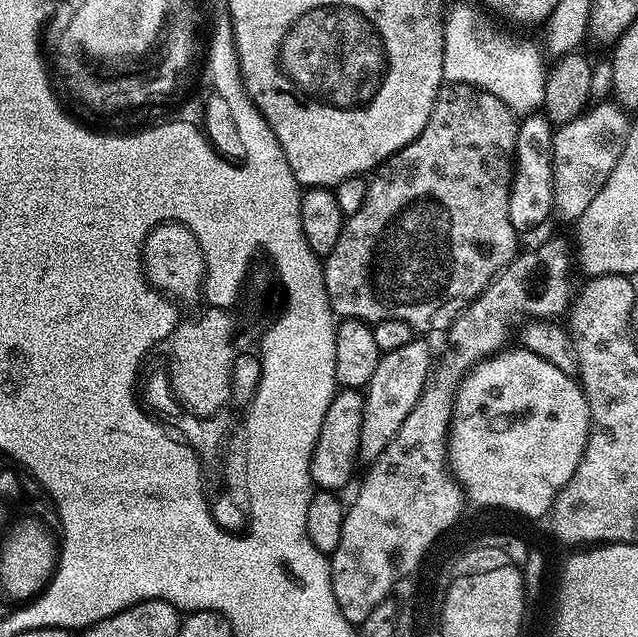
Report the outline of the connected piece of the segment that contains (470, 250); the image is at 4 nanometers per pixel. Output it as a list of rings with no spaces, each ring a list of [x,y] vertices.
[[[453,82],[451,84],[445,84],[441,86],[438,96],[434,100],[434,108],[430,112],[430,120],[426,120],[426,128],[422,128],[422,132],[418,132],[418,136],[410,144],[406,144],[398,152],[394,152],[385,162],[380,163],[376,167],[374,173],[371,175],[368,191],[366,192],[366,201],[363,202],[362,208],[358,208],[358,212],[347,215],[342,232],[338,236],[338,244],[334,244],[334,248],[323,259],[324,263],[324,287],[328,293],[328,299],[332,305],[332,312],[336,315],[337,319],[343,320],[345,318],[353,318],[359,322],[367,322],[369,324],[375,324],[382,320],[402,320],[406,324],[410,324],[410,328],[413,332],[424,332],[420,330],[440,330],[440,332],[447,331],[448,327],[452,325],[452,322],[465,308],[471,304],[473,300],[481,294],[487,286],[492,283],[493,278],[496,277],[500,271],[505,270],[509,264],[512,263],[512,259],[516,257],[518,253],[518,247],[516,247],[516,239],[518,239],[518,233],[514,226],[510,222],[510,196],[511,186],[514,171],[514,159],[516,157],[516,137],[519,134],[519,125],[517,115],[506,104],[502,104],[502,100],[498,100],[498,96],[494,96],[490,92],[480,90],[477,86],[467,86],[461,82]]]

